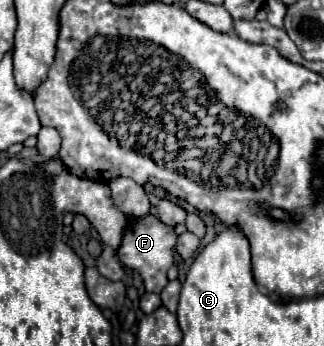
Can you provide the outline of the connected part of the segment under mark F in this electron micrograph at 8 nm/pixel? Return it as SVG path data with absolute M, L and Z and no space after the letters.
M152 214L142 218L142 220L132 220L124 232L122 246L118 248L118 258L124 266L132 270L140 270L144 278L146 292L156 292L160 294L164 286L168 284L166 272L174 264L174 244L176 244L176 234L172 226L164 226L160 220L156 220Z

